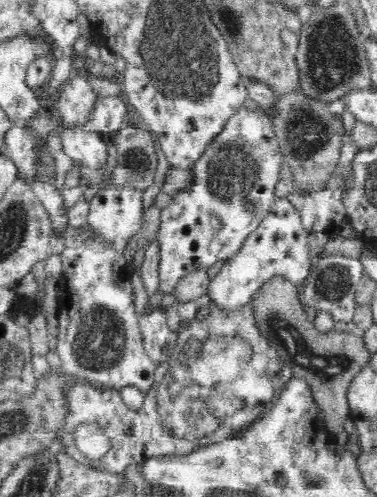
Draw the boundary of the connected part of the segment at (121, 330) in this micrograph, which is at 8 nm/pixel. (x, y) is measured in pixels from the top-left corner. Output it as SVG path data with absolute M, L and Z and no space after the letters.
M107 186L90 200L86 227L66 229L65 249L61 258L63 273L56 351L60 356L61 369L76 376L77 380L99 382L118 392L122 388L135 387L145 395L151 392L155 384L157 365L147 356L143 347L142 333L138 327L139 317L134 306L134 291L130 282L131 267L127 265L123 254L129 240L143 225L142 193L143 190L131 186Z

